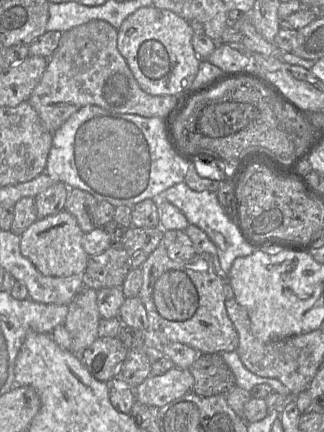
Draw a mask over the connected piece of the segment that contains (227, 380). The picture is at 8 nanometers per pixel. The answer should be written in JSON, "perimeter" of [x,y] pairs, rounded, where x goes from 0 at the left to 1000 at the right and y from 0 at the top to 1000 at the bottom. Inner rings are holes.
{"perimeter":[[[614,817],[580,856],[599,875],[593,905],[623,919],[701,914],[731,894],[719,859],[679,817]]]}

